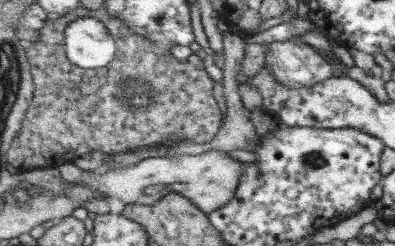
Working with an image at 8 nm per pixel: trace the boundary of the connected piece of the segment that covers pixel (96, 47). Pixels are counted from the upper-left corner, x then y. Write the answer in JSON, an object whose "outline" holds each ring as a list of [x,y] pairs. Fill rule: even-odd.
{"outline":[[[94,17],[81,18],[73,22],[66,30],[66,56],[70,62],[76,63],[84,69],[98,69],[108,66],[118,52],[118,42],[114,40],[112,32],[105,28],[106,24]]]}

